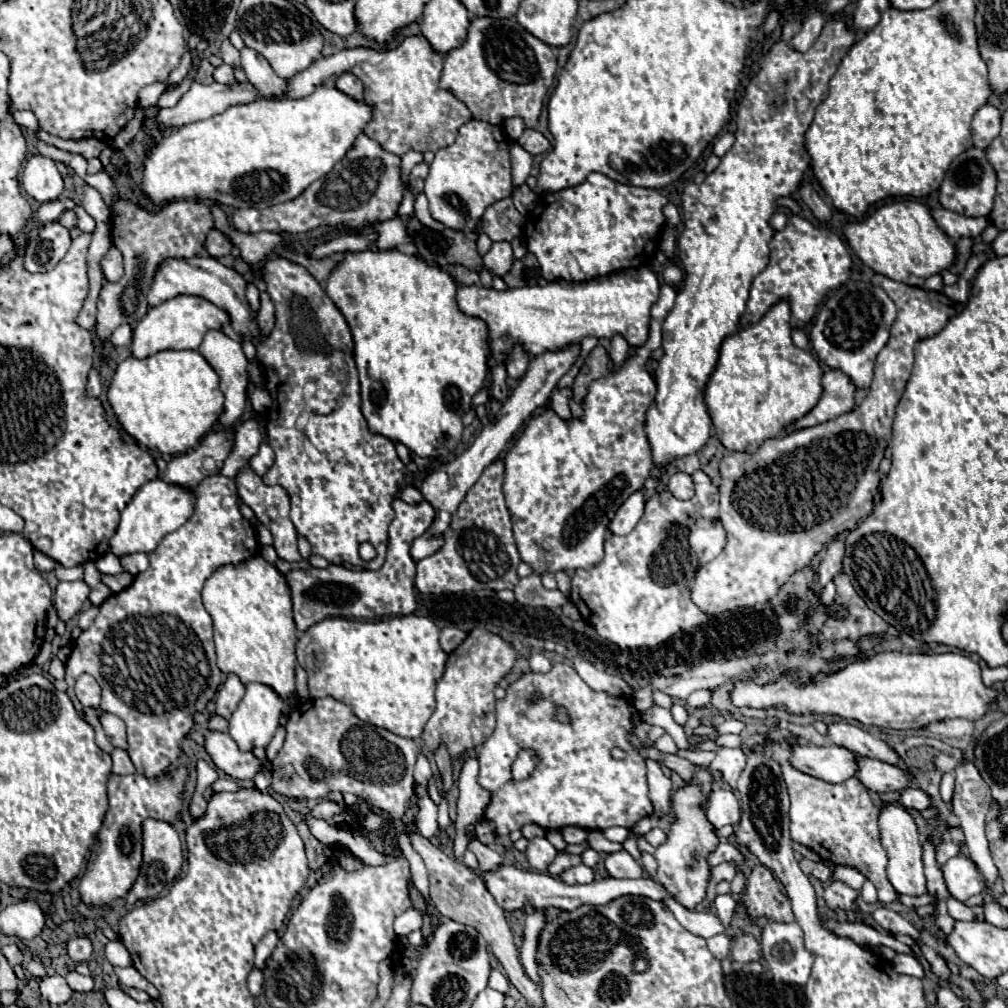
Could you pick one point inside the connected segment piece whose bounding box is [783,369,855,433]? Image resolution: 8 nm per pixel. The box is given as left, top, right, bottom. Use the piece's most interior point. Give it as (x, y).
(838, 397)

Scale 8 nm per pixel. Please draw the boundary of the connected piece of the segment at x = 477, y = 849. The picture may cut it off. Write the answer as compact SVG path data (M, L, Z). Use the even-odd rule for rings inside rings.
M467 825L467 835L471 835L469 849L471 849L471 851L477 855L477 859L479 859L479 871L491 871L491 869L495 869L495 867L499 867L499 865L503 863L503 857L501 857L497 851L489 849L487 845L483 845L483 843L477 839L477 835L475 835L475 825Z

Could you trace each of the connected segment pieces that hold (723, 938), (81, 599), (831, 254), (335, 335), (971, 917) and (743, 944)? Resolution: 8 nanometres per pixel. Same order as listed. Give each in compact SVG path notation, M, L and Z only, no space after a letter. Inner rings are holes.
M724 934L708 938L706 942L710 949L721 949L721 960L725 959L730 952L731 940Z
M71 581L71 583L59 583L55 591L55 609L59 613L59 619L65 623L77 615L83 609L83 603L87 601L91 589L85 581Z
M789 215L787 227L771 237L769 249L771 267L767 267L753 279L751 297L739 323L741 327L747 323L757 323L773 305L787 301L791 309L791 327L801 329L813 319L817 305L827 297L827 293L849 279L851 253L833 231L815 227L807 219L801 219L797 215Z
M285 257L267 259L259 271L263 281L267 283L267 293L275 305L275 317L277 317L277 323L271 335L257 345L257 361L267 371L267 390L269 393L274 393L271 394L273 402L269 409L267 442L275 451L275 463L265 473L263 481L267 485L281 485L283 489L287 489L291 497L291 521L295 523L297 533L309 539L315 555L321 555L335 565L349 563L349 565L361 565L363 569L375 571L385 563L387 527L395 517L391 503L403 485L407 469L403 461L397 457L393 443L387 437L375 435L369 431L367 421L363 419L363 413L359 409L359 403L361 403L359 393L341 395L341 391L345 391L343 383L345 381L349 383L347 371L355 367L349 361L351 359L349 355L345 365L345 349L353 347L353 337L341 311L335 307L335 303L327 297L323 287L315 281L315 277L305 267ZM307 385L315 387L315 393L309 399L305 399L305 393L303 393ZM303 409L321 413L321 415L331 413L331 415L325 415L329 417L329 429L327 427L315 429L317 445L323 445L319 463L311 463L311 459L303 453L301 431L297 431L297 417L299 413L303 413ZM361 543L371 543L377 549L377 557L373 561L363 561L359 557Z
M949 899L947 907L949 907L949 915L957 921L983 921L983 907L981 905L969 907L963 903L955 903L955 899Z
M745 935L743 939L733 941L731 955L739 963L751 963L751 961L761 959L761 949L759 949L759 943L757 943L757 939L753 935Z

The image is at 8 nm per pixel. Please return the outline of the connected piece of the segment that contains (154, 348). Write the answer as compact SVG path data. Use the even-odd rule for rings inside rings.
M179 295L161 303L159 307L149 309L147 315L137 323L137 327L133 329L131 353L137 359L145 359L165 349L199 349L207 329L221 329L221 325L225 323L229 323L227 313L223 313L213 303L201 297Z

